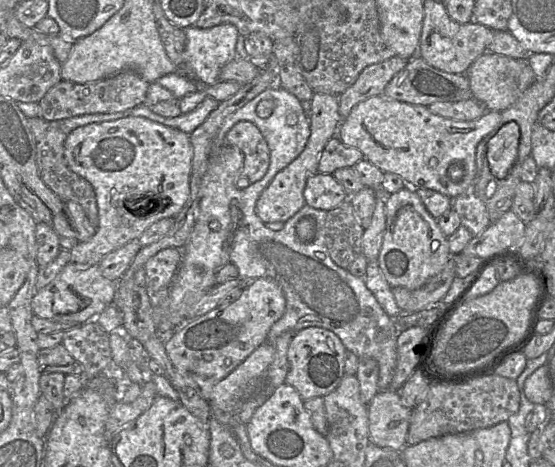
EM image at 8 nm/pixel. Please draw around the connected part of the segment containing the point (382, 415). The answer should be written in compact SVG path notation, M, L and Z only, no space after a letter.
M379 391L368 405L369 442L381 448L401 451L406 446L411 415L412 409L403 403L398 391Z

